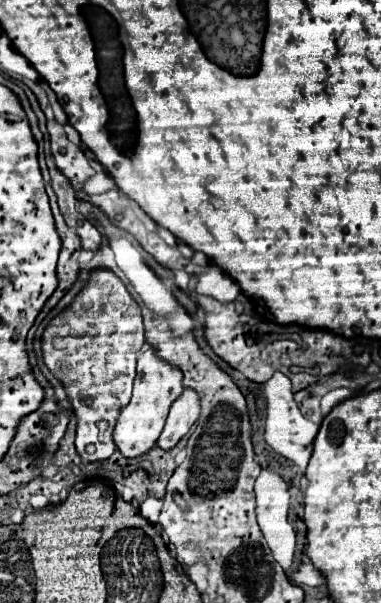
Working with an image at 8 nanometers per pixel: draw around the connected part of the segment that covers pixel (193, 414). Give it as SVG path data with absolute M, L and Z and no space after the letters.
M185 388L183 394L173 402L173 408L169 410L165 428L157 440L157 444L163 450L173 448L197 422L199 418L199 396L193 392L193 388Z

